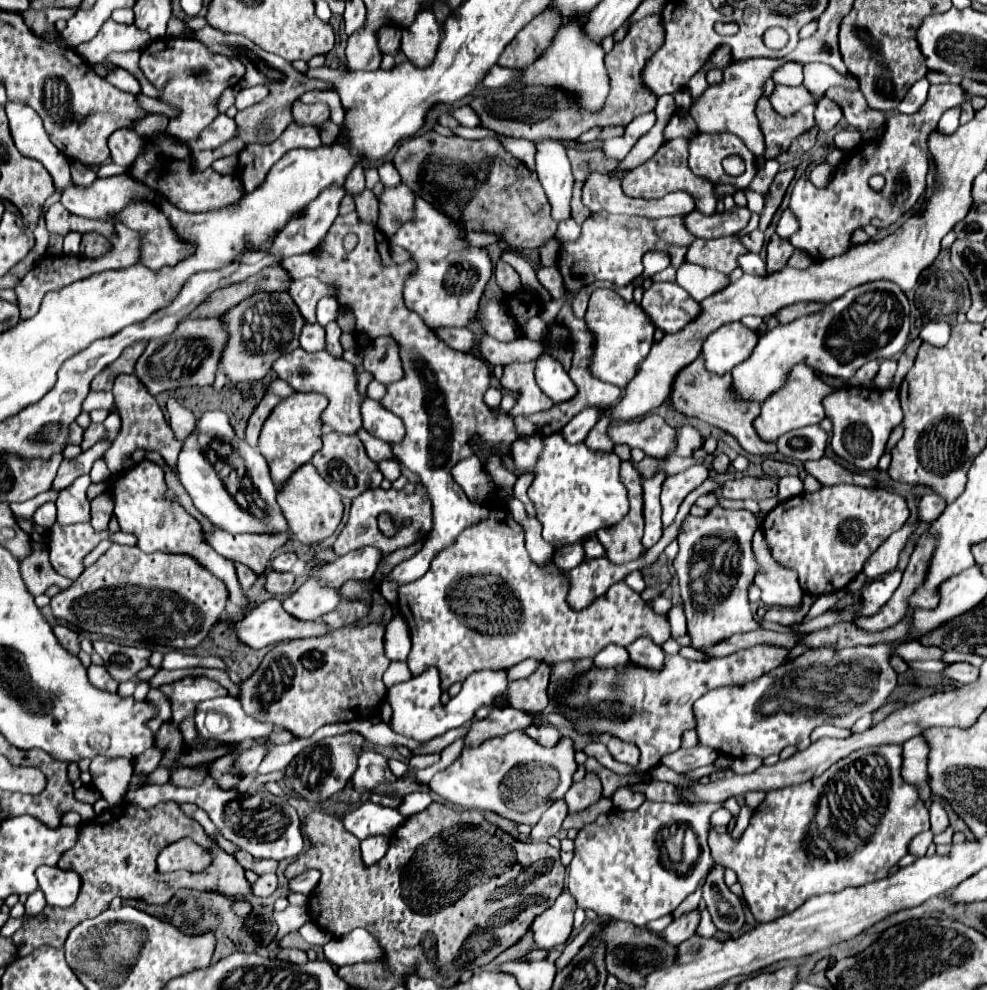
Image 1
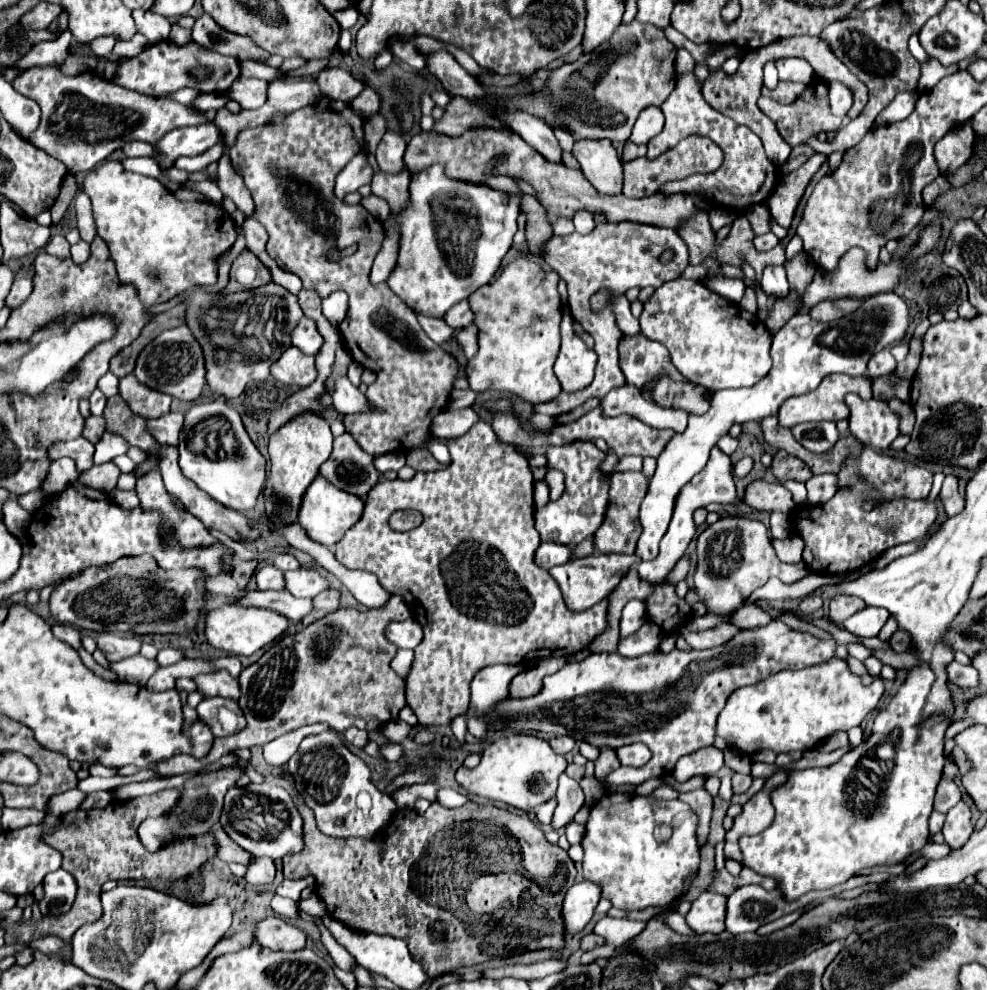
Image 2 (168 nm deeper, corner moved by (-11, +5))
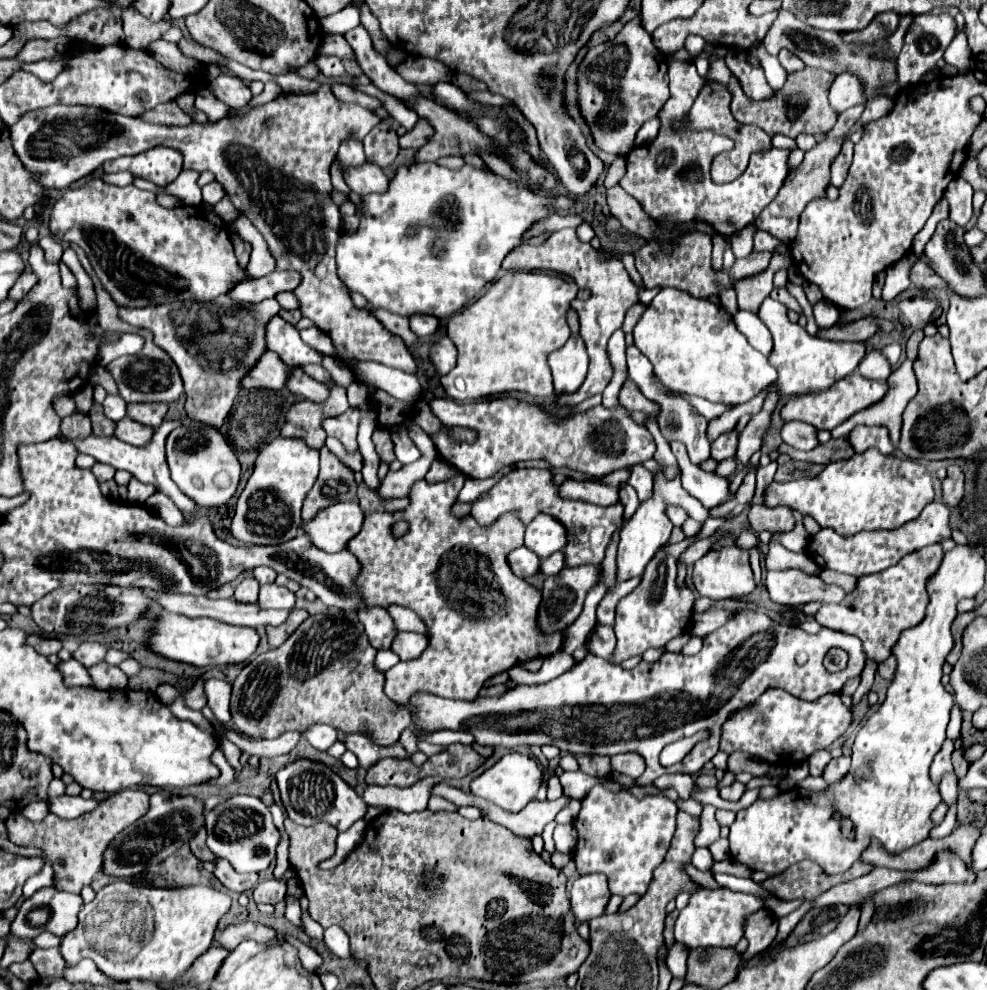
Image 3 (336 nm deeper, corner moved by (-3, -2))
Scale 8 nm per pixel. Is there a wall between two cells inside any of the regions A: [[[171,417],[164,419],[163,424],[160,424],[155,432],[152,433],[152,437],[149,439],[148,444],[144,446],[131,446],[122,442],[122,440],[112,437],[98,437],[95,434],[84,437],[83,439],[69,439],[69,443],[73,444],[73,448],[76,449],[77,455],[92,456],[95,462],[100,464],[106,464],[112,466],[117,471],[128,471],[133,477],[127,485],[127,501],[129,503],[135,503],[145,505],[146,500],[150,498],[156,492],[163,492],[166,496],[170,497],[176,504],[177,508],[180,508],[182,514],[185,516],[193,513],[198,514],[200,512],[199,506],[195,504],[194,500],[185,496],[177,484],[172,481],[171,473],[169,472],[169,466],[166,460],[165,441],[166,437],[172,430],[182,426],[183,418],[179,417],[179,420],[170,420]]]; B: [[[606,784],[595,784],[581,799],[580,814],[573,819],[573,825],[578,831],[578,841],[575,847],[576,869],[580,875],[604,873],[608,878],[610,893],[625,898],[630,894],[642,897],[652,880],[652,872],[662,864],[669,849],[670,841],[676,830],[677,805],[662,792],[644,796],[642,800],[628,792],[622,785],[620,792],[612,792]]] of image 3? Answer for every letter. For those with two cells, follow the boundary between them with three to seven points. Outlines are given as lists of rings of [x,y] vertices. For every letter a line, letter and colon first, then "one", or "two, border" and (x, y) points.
A: two, border (133, 477), (143, 483), (151, 483), (159, 491)
B: one

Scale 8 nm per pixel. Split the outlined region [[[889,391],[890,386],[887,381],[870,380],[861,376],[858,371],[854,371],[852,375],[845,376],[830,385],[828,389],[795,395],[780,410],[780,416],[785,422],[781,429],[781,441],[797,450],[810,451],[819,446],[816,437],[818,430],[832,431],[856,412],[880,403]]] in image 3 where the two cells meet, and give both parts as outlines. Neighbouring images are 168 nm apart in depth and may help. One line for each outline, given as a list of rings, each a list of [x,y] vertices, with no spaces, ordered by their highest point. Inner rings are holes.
[[[854,371],[852,375],[845,376],[845,378],[830,385],[828,389],[793,396],[791,400],[788,400],[782,406],[780,416],[785,423],[799,420],[812,425],[817,431],[832,431],[840,424],[843,424],[845,420],[851,418],[856,412],[864,411],[864,409],[871,407],[872,404],[880,403],[880,400],[883,400],[884,395],[887,395],[889,391],[890,386],[887,381],[870,380],[865,376],[861,376],[858,371]]]
[[[799,420],[784,423],[781,429],[781,441],[797,450],[810,451],[819,446],[817,429]]]

